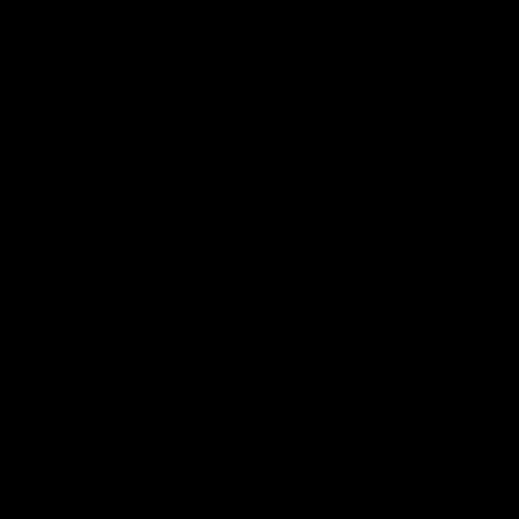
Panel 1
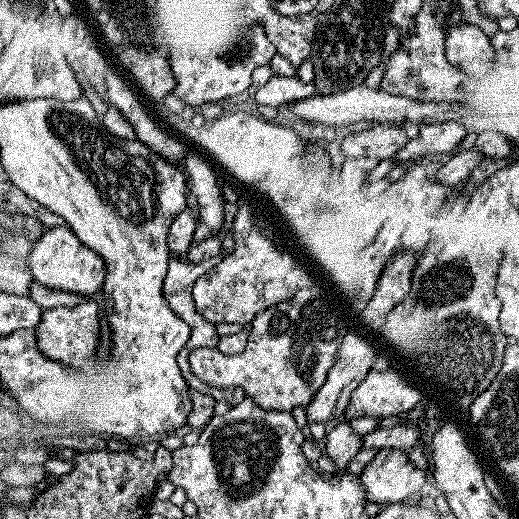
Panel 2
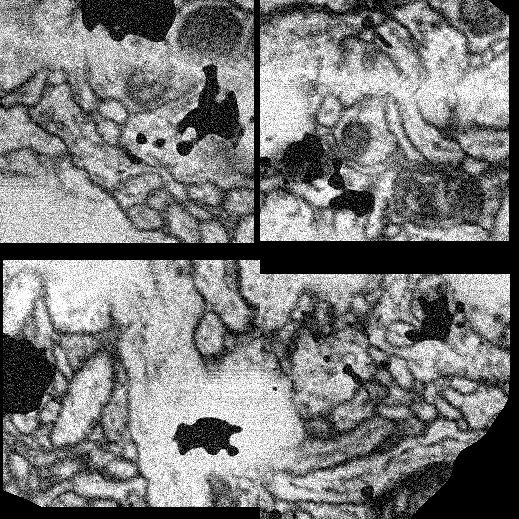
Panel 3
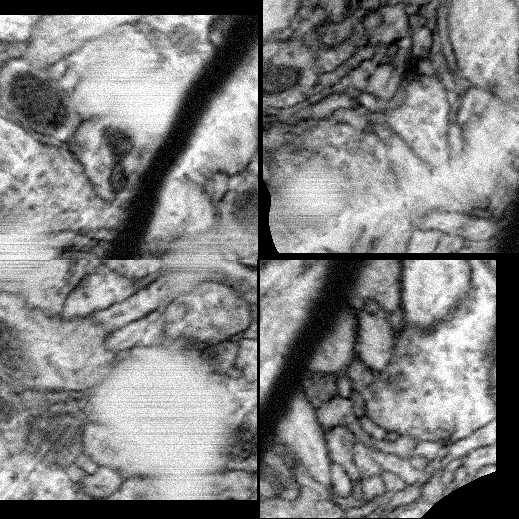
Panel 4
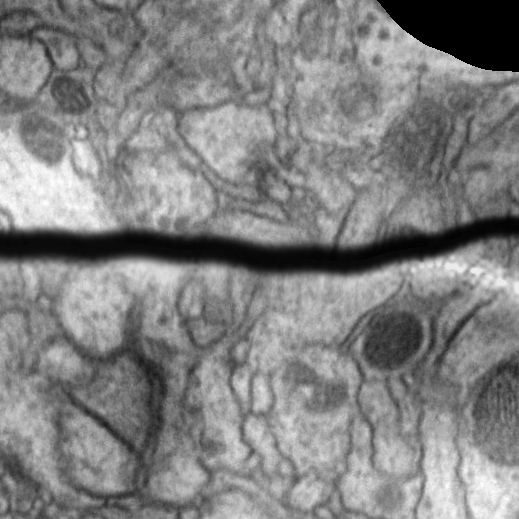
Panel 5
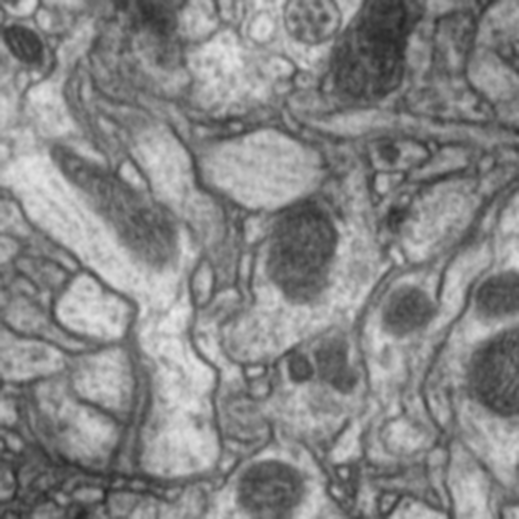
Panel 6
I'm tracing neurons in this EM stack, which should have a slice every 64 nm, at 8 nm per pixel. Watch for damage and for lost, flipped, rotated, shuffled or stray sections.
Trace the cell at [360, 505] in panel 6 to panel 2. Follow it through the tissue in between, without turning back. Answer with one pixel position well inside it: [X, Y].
[342, 446]

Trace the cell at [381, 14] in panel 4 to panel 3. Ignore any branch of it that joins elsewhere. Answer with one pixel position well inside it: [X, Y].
[349, 226]

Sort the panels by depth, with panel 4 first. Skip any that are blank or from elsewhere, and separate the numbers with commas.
4, 5, 3, 6, 2

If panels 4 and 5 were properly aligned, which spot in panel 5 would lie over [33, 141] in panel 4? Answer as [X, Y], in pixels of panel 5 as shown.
[366, 310]

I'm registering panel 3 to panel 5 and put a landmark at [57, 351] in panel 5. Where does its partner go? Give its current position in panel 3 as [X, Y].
[29, 298]

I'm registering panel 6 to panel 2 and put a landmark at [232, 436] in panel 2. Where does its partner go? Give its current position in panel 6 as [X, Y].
[257, 479]

